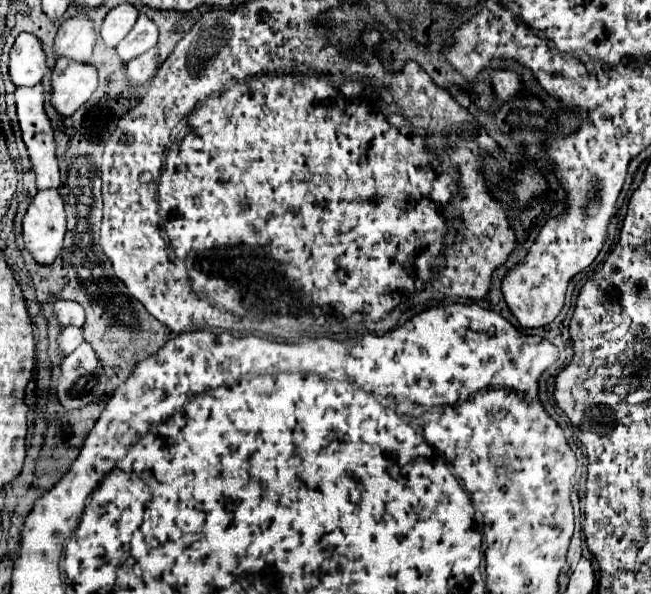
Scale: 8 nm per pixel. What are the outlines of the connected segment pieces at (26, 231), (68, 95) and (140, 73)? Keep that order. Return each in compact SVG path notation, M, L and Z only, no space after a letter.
M45 189L35 195L31 201L25 217L23 217L23 239L25 249L31 251L37 263L53 263L63 247L63 237L67 231L67 217L65 217L65 203L57 189Z
M59 57L53 69L51 103L61 117L73 115L97 89L99 73L91 63L79 63L69 57Z
M151 47L149 51L141 53L139 57L135 57L133 61L127 63L127 75L129 75L129 81L133 85L139 85L139 83L147 83L149 77L153 77L153 71L157 71L157 65L159 65L159 49L157 47Z

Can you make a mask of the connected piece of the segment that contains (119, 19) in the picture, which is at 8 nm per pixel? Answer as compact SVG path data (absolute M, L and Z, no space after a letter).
M123 1L121 5L113 7L107 13L107 17L105 17L103 25L101 25L101 37L103 37L103 41L109 47L115 47L131 31L131 27L137 21L137 15L139 15L137 7L133 3L129 3L129 1Z

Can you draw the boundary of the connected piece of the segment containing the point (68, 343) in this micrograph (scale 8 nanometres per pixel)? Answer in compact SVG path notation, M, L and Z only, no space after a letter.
M67 325L61 335L59 335L59 345L61 345L61 351L65 355L73 353L79 345L83 343L83 327L75 327L75 325Z

